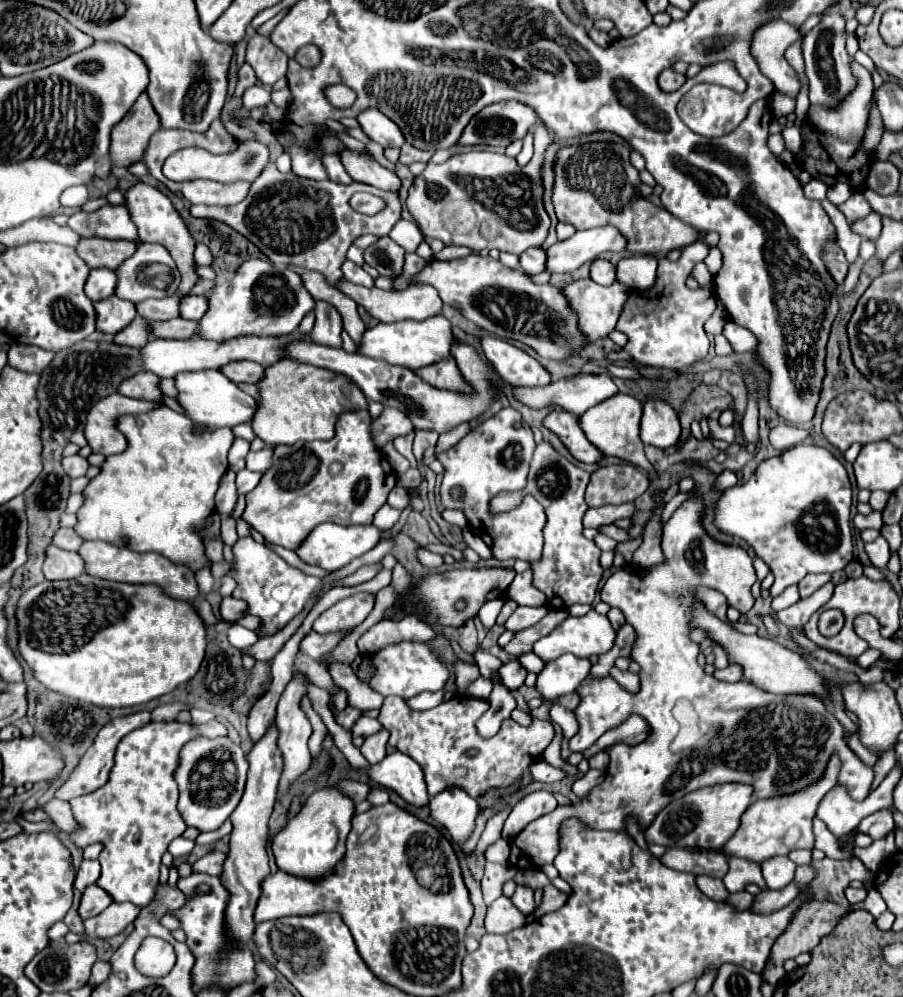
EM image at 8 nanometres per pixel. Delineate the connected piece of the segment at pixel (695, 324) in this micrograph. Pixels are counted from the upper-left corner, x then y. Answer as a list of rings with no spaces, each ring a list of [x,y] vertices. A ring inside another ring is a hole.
[[[703,243],[689,245],[683,249],[679,261],[659,261],[657,279],[653,287],[645,291],[629,291],[625,311],[621,311],[621,319],[617,321],[617,331],[627,335],[627,345],[619,349],[619,355],[623,359],[633,359],[649,367],[681,371],[707,355],[709,339],[703,325],[715,311],[715,299],[709,293],[703,293],[699,289],[691,291],[685,285],[685,279],[695,267],[695,263],[703,261],[707,253],[709,247]]]

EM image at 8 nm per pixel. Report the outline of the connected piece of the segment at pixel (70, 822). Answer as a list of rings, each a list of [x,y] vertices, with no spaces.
[[[51,799],[51,801],[45,803],[41,809],[53,819],[53,823],[55,823],[61,831],[69,833],[69,831],[77,829],[77,823],[75,823],[75,819],[73,819],[73,815],[71,815],[71,807],[69,807],[67,801]]]

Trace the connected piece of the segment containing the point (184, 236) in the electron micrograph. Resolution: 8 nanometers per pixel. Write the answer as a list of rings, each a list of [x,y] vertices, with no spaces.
[[[137,183],[133,185],[127,193],[125,193],[125,209],[129,211],[129,215],[133,217],[133,223],[137,227],[139,239],[141,241],[149,241],[149,243],[161,243],[169,249],[171,257],[175,259],[179,273],[181,273],[181,287],[179,287],[179,295],[185,295],[197,281],[197,275],[193,271],[193,247],[195,241],[189,235],[183,219],[179,217],[179,213],[175,211],[171,199],[167,195],[163,195],[159,189],[147,185],[147,183]]]

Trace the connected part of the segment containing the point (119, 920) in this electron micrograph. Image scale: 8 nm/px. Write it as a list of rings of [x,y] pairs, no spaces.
[[[111,903],[105,911],[101,911],[97,917],[91,917],[85,921],[85,929],[89,937],[101,937],[109,939],[117,933],[121,933],[129,923],[137,919],[143,907],[137,907],[133,903]]]

